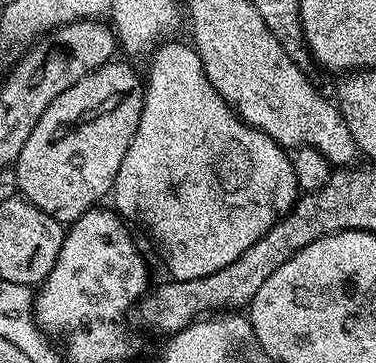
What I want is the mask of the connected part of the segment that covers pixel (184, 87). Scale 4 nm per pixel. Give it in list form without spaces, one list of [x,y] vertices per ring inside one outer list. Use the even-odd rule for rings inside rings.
[[[175,42],[161,43],[151,55],[153,64],[149,67],[149,79],[147,75],[147,82],[144,84],[145,100],[139,117],[139,129],[135,129],[135,137],[131,137],[131,145],[127,145],[127,153],[119,165],[119,173],[115,173],[111,200],[113,199],[112,206],[122,219],[130,224],[138,223],[149,234],[149,239],[157,246],[157,251],[161,254],[166,269],[171,273],[170,276],[179,281],[191,281],[199,277],[207,277],[211,273],[219,273],[219,269],[231,265],[235,257],[243,257],[243,253],[247,253],[247,249],[251,249],[251,245],[255,245],[259,237],[263,237],[278,221],[293,210],[293,205],[299,198],[299,188],[290,152],[280,147],[271,137],[267,137],[267,133],[243,122],[233,112],[232,107],[223,101],[215,85],[211,85],[203,69],[203,61],[197,56],[192,46],[188,42]]]

